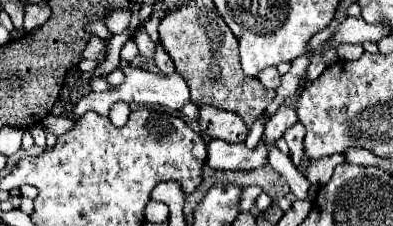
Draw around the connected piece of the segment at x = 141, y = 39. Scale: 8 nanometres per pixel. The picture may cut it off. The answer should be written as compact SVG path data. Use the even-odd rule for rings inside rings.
M139 29L137 31L137 35L135 35L135 43L137 43L137 47L139 47L139 51L141 51L141 57L155 57L155 51L157 51L157 47L155 47L155 43L149 39L149 35L145 33L145 29Z

